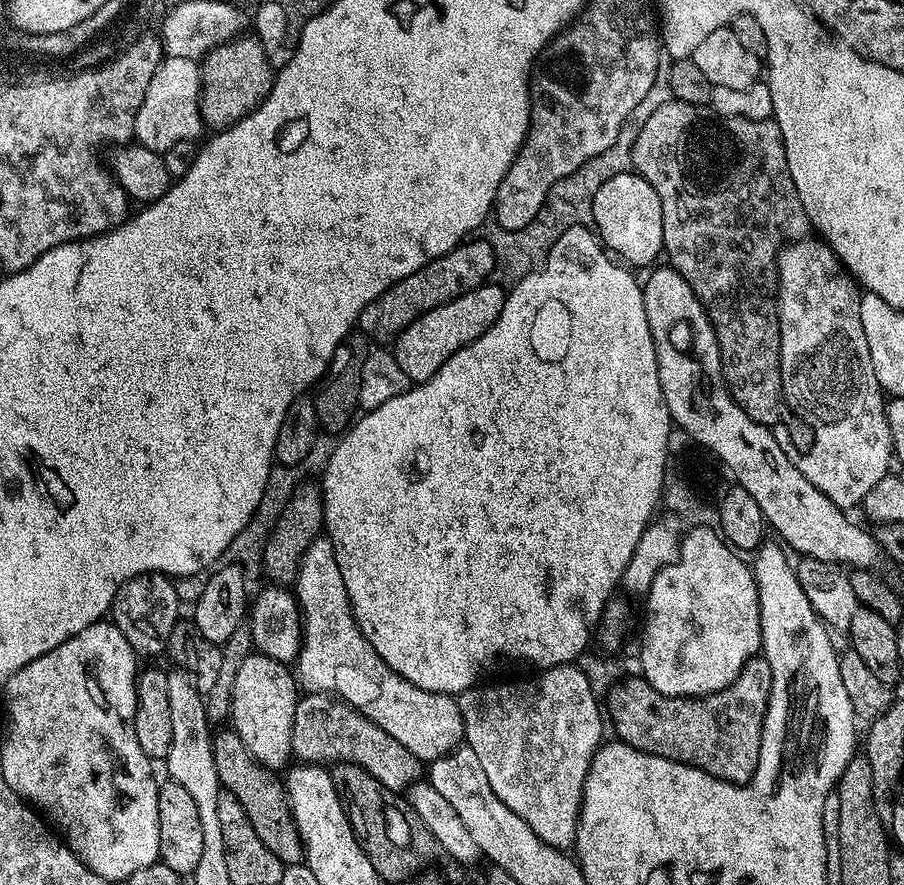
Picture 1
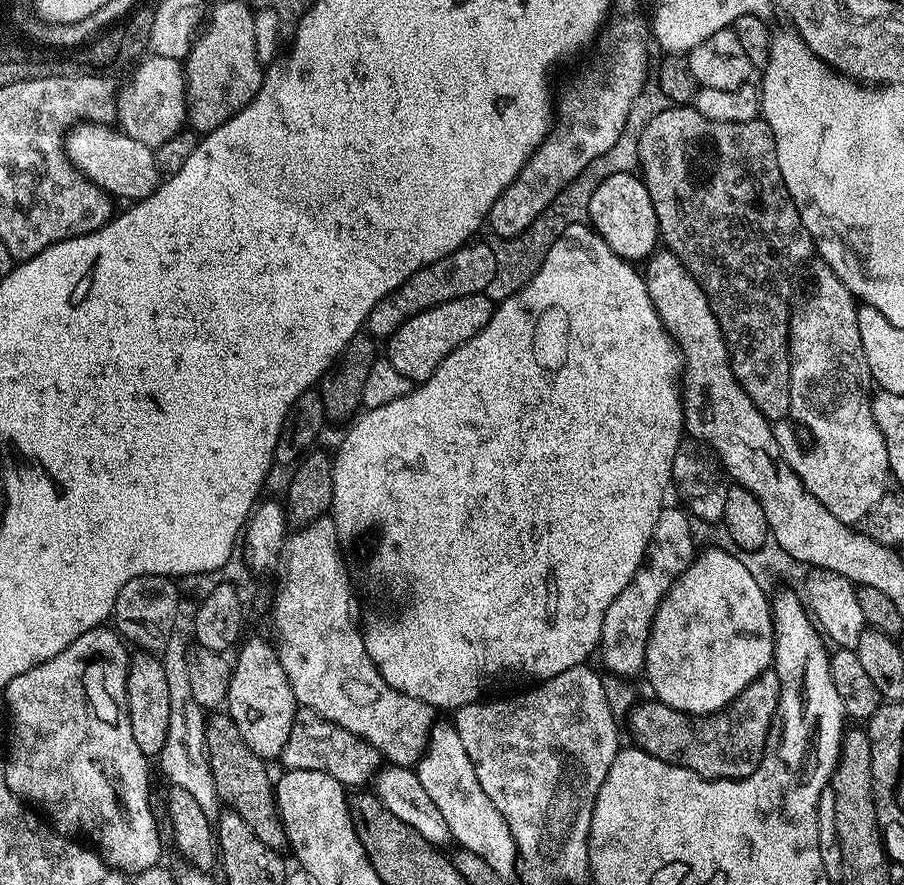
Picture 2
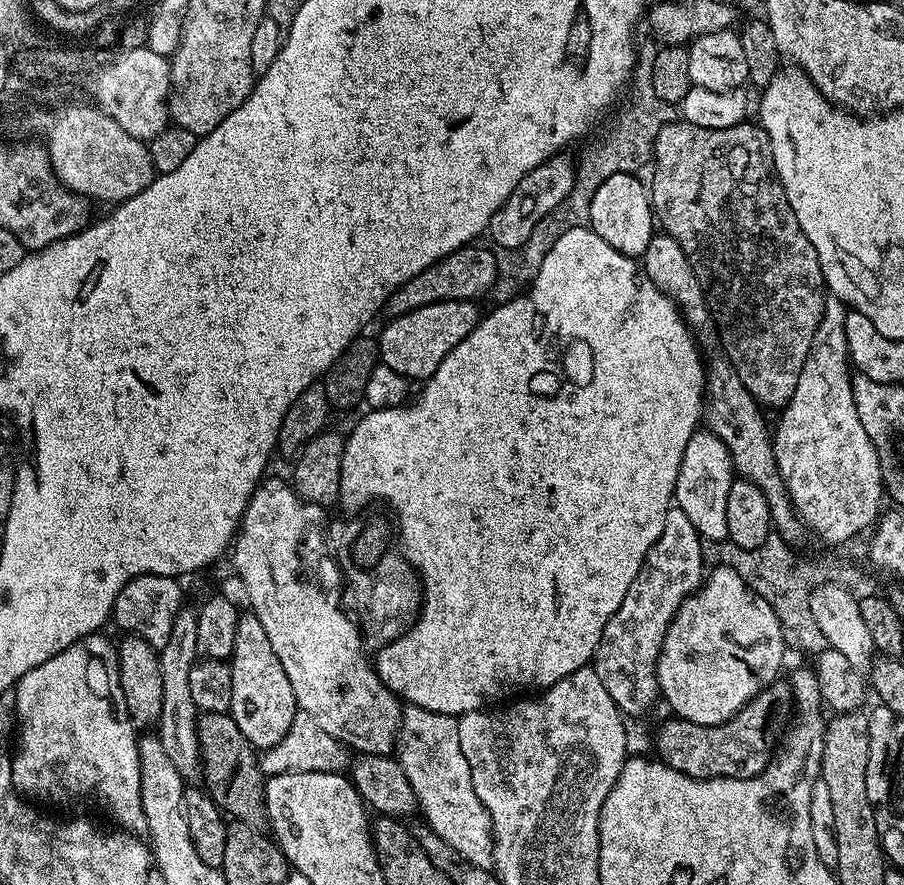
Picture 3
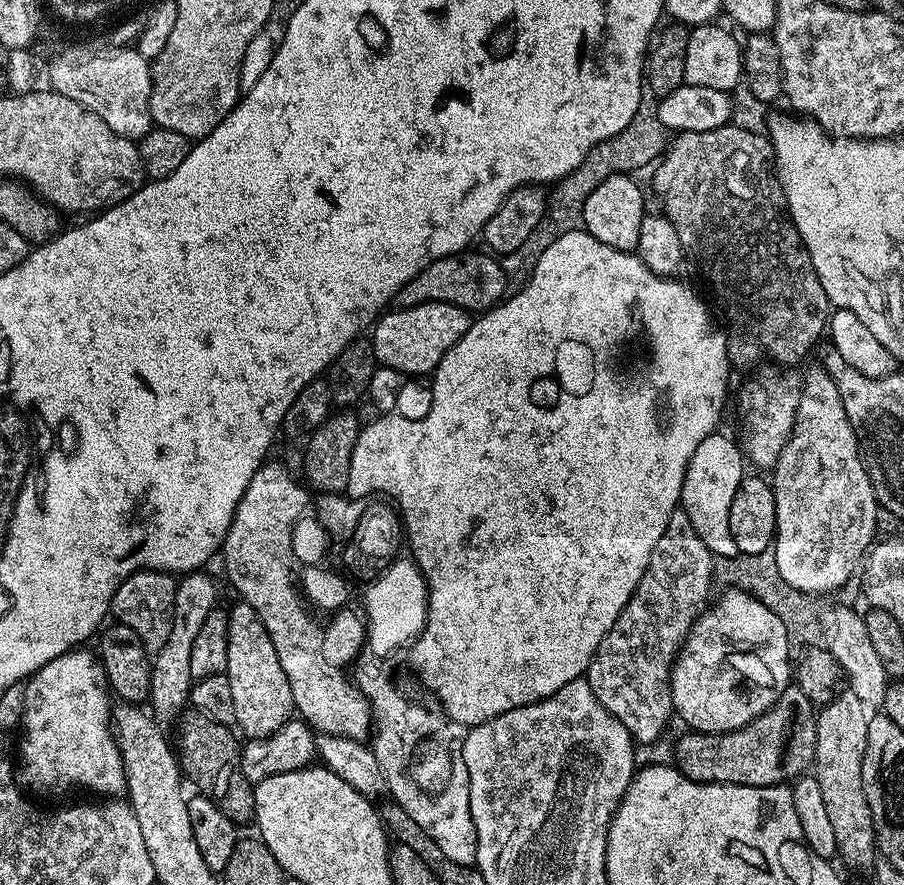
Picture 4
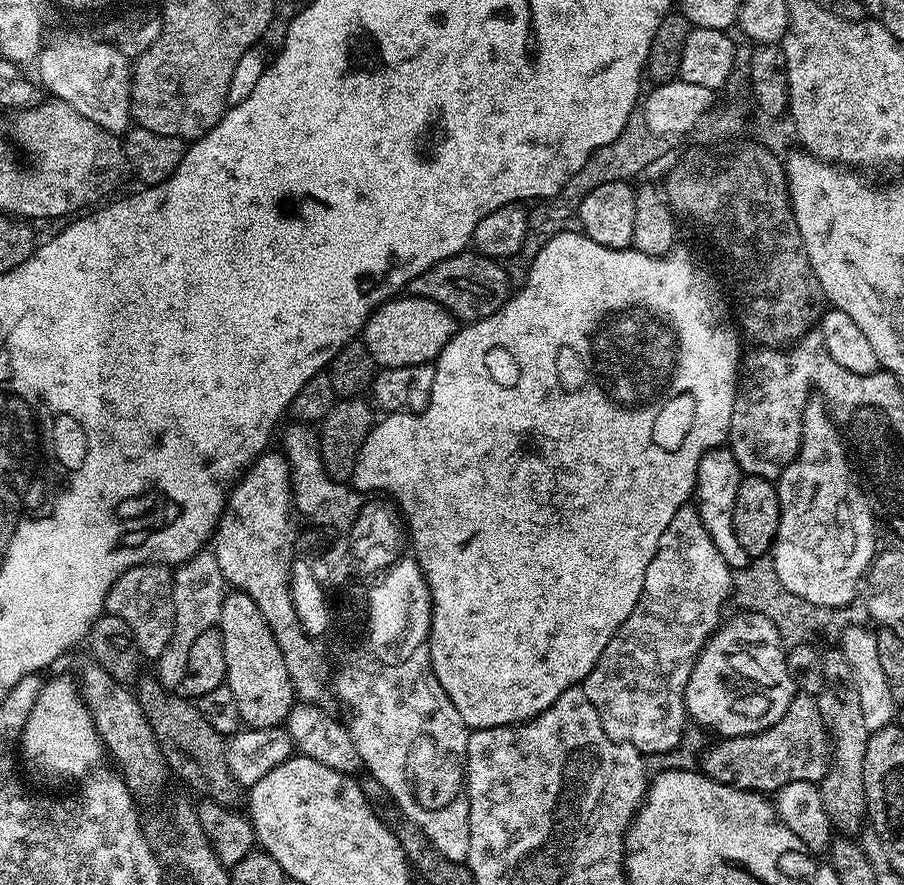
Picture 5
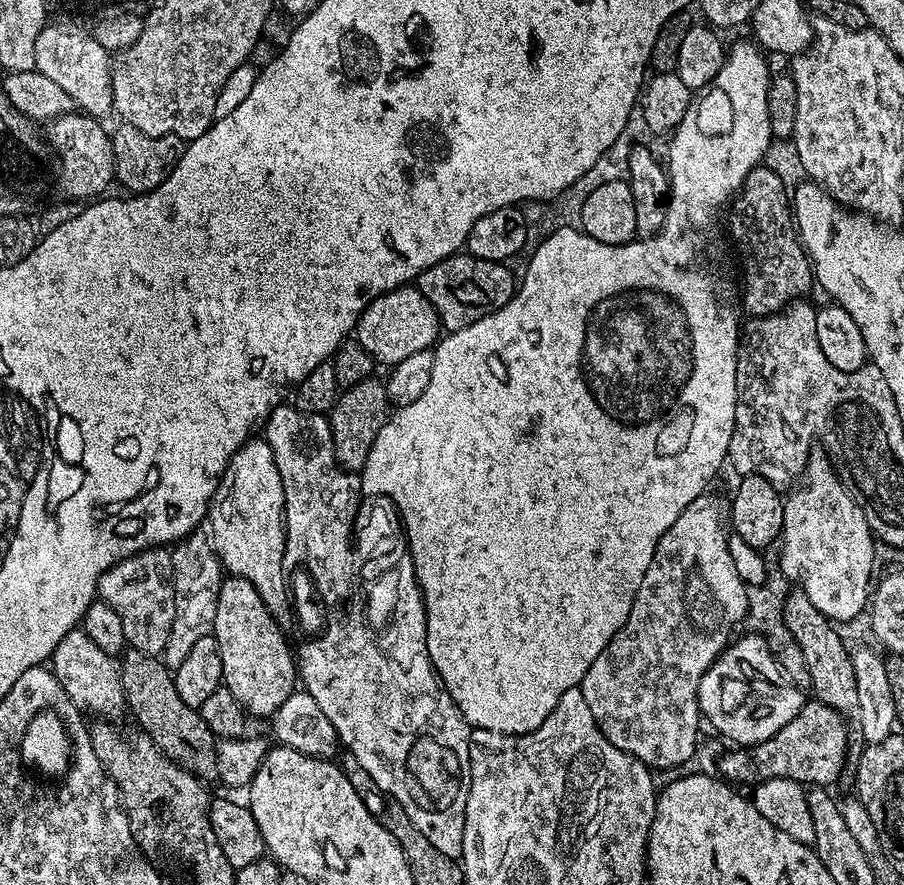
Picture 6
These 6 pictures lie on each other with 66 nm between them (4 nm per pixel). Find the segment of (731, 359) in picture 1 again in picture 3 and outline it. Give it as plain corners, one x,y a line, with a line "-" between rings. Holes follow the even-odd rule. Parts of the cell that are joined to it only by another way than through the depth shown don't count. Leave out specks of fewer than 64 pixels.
677,118
672,123
666,123
657,134
657,140
653,144
652,160
656,169
652,172
652,184
650,180
650,199
655,219
663,231
678,246
682,246
682,254
690,262
698,282
702,286
704,296
708,300
708,311
712,313
714,328
720,331
720,344
723,355
734,366
738,378
742,378
742,386
750,390
756,403
765,409
783,409
792,400
794,390
798,386
798,378
802,374
802,366
806,362
809,352
812,351
812,336
816,327
820,325
820,319
824,316
826,303
826,285
822,266
818,262
818,253
814,246
810,246
810,238
802,234
802,226
798,226
798,218
794,218
794,210
790,210
790,202
786,198
780,179
776,176
774,158
770,150
770,138
766,130
759,123
743,122
730,126
728,129
706,129
704,126
692,125
683,118

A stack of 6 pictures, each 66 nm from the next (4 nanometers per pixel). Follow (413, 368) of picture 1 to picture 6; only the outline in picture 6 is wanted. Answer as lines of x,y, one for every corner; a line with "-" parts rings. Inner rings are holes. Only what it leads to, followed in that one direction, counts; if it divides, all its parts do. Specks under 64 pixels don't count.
414,286
395,288
371,300
354,329
355,343
366,349
377,365
385,366
402,362
402,358
410,358
410,354
429,351
441,336
439,314

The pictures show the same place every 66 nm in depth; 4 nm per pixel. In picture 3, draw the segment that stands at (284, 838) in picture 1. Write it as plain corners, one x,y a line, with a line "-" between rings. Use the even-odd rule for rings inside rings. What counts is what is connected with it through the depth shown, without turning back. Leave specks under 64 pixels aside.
200,712
198,723
198,742
200,743
200,767
203,787
221,813
227,814
233,821
261,830
268,828
268,811
264,805
264,781
260,771
257,749
238,730
238,722
228,712
214,714

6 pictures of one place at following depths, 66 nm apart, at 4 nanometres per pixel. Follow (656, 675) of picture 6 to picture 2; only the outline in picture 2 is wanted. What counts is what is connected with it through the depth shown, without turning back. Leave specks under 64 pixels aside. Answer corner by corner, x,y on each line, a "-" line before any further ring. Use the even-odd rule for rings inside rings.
666,506
658,514
658,526
654,526
652,541
648,544
648,553
644,555
639,570
630,578
626,590
610,602
610,610
606,610
606,618
602,622
602,634
598,645
598,656
604,659
604,664
608,667
607,671
615,677
633,678
640,676
644,671
644,659
646,658
646,646
650,638
650,630
654,622
654,614
658,606
664,601
664,596
672,589
672,584
691,566
692,561
698,555
698,541
692,535
692,520
689,513
683,507
672,508

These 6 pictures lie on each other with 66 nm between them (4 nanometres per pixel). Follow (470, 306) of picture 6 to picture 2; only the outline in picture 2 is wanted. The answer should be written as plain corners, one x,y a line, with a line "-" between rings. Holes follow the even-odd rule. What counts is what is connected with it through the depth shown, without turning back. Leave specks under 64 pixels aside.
476,243
463,244
446,258
442,258
438,262
430,262
419,268
414,274
410,274
410,278
406,278
406,282
402,282
402,286
398,286
390,294
386,294
386,298
382,298
382,302
378,302
378,306
374,306
374,310
370,310
366,332
372,336
387,338
396,333
398,326
402,326
402,322
414,318
414,314
422,314
422,310
442,306
442,302
454,302
454,298
466,298
470,294
479,292
487,293
488,287
493,287
494,284
496,255
491,243

